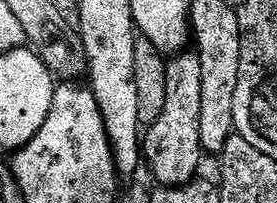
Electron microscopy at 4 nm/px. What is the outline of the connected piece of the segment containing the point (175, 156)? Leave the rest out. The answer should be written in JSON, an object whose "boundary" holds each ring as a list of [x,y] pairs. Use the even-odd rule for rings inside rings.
{"boundary":[[[178,52],[165,63],[167,101],[163,116],[143,134],[143,162],[162,187],[187,186],[198,177],[203,151],[199,140],[199,116],[203,112],[203,64],[196,52]]]}

